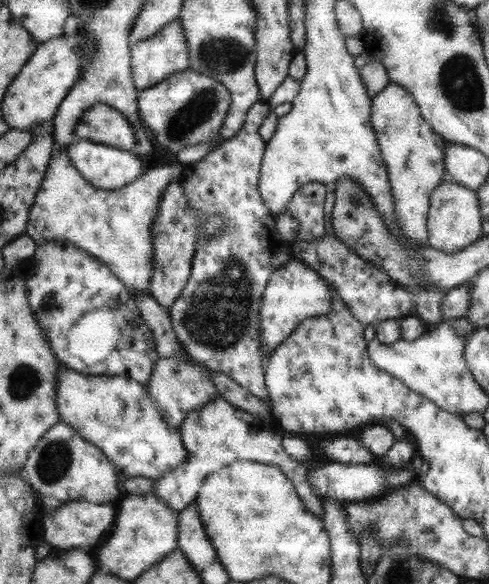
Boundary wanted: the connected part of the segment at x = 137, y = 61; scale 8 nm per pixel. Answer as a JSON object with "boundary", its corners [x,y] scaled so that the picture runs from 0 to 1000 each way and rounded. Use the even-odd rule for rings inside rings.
{"boundary":[[[366,33],[339,41],[313,63],[282,70],[268,80],[268,122],[282,156],[315,147],[350,127],[378,122],[384,116],[382,65]]]}

